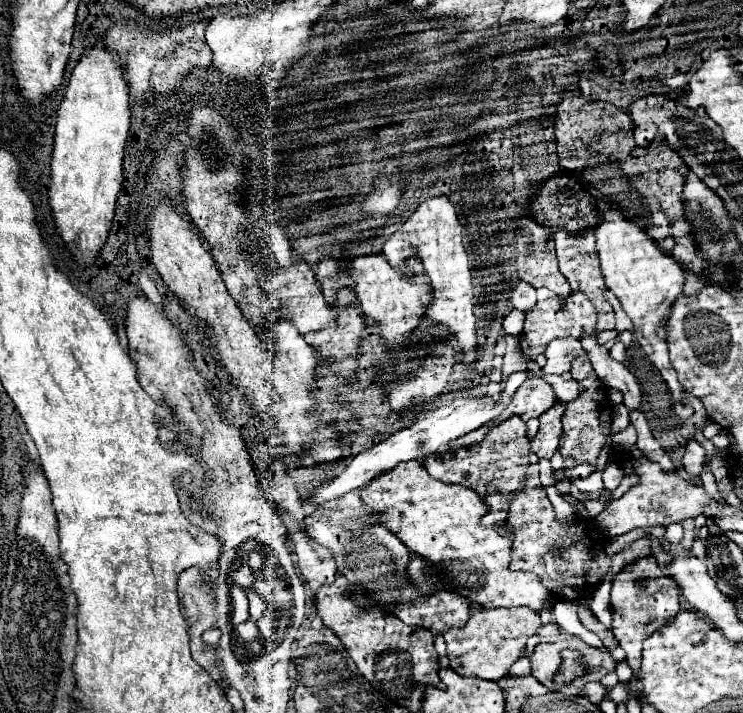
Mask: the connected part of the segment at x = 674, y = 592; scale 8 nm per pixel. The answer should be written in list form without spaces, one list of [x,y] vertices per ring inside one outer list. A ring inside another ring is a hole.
[[[646,557],[646,559],[636,561],[634,565],[628,565],[620,575],[616,575],[612,589],[630,589],[628,591],[628,611],[612,615],[612,633],[614,633],[616,641],[620,643],[620,647],[626,651],[628,665],[638,675],[640,665],[642,665],[642,641],[648,639],[650,633],[654,633],[656,629],[668,625],[678,615],[680,589],[674,579],[664,577],[660,573],[660,567],[654,557]],[[640,575],[660,575],[660,577],[646,577],[644,581],[640,581]]]

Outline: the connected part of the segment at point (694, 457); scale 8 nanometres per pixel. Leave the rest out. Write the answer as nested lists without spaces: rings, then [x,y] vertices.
[[[690,441],[686,445],[682,463],[686,473],[690,473],[692,477],[698,477],[702,473],[702,467],[706,463],[706,453],[698,441]]]

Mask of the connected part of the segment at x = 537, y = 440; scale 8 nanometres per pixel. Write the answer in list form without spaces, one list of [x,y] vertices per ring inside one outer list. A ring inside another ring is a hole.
[[[556,403],[550,407],[544,415],[540,415],[538,433],[530,442],[532,453],[536,453],[540,459],[552,459],[559,446],[562,437],[562,417],[564,415],[564,403]]]

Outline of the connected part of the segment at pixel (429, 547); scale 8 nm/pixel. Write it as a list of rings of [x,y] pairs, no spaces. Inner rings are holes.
[[[408,461],[406,465],[398,465],[398,469],[384,473],[378,477],[378,481],[370,481],[360,493],[362,501],[370,507],[370,511],[378,517],[378,523],[384,525],[388,531],[392,531],[412,553],[428,559],[434,565],[448,565],[454,561],[468,563],[472,569],[478,571],[478,575],[472,575],[470,585],[462,587],[462,595],[468,595],[468,601],[478,603],[482,607],[490,607],[496,601],[496,607],[530,607],[532,611],[540,613],[542,609],[552,605],[552,593],[542,585],[542,581],[536,575],[530,573],[518,573],[510,571],[510,551],[512,551],[512,529],[506,527],[482,527],[480,519],[490,511],[490,507],[484,503],[480,495],[476,495],[472,489],[462,485],[446,485],[434,477],[428,475],[428,471],[418,461]]]

